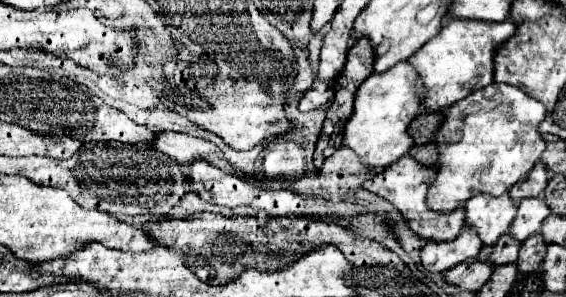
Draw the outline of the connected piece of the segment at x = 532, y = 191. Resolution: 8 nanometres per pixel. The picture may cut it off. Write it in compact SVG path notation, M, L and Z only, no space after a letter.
M537 162L535 168L527 174L527 178L523 178L521 182L517 182L517 184L511 186L509 194L513 196L515 202L521 202L523 198L529 198L529 196L541 196L541 192L547 186L547 180L549 180L549 170L545 170Z

